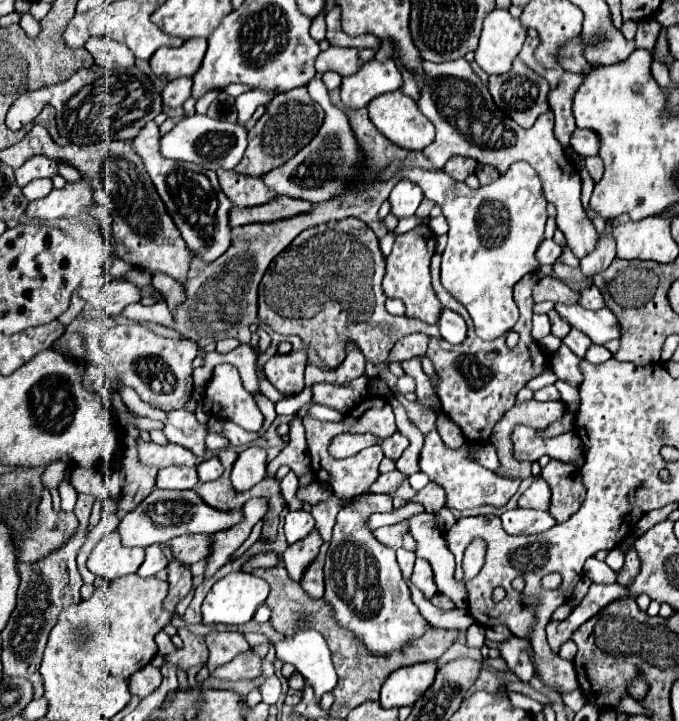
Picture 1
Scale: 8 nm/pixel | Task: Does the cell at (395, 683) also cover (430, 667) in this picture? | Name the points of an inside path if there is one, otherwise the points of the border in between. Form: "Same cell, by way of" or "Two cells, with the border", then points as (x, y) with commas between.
Same cell, by way of (414, 677)

